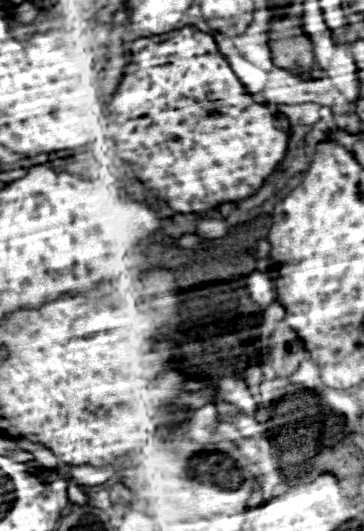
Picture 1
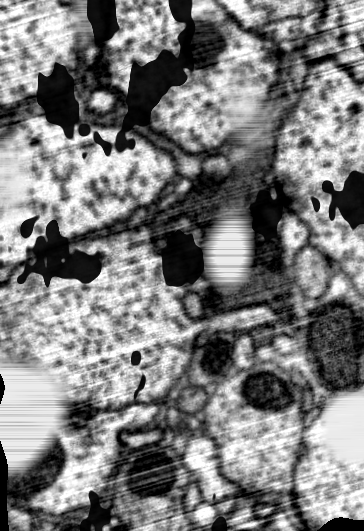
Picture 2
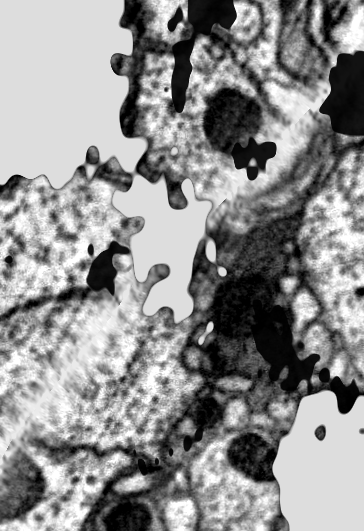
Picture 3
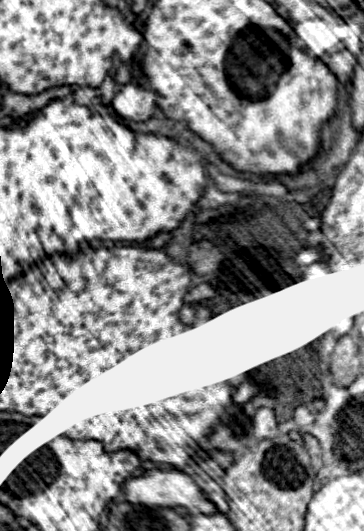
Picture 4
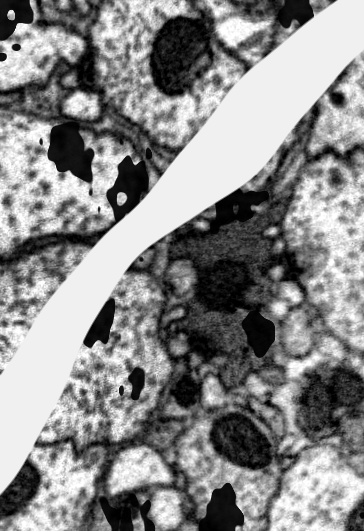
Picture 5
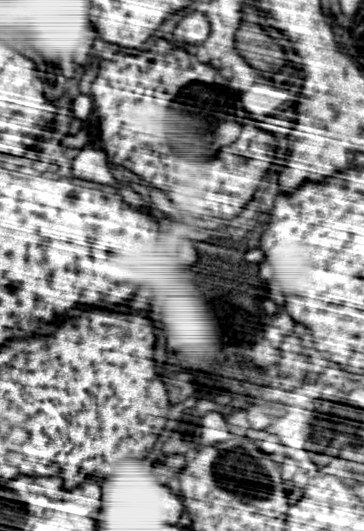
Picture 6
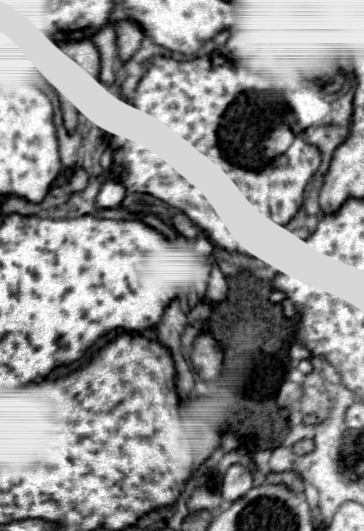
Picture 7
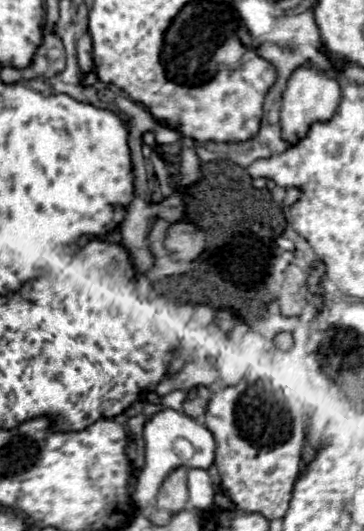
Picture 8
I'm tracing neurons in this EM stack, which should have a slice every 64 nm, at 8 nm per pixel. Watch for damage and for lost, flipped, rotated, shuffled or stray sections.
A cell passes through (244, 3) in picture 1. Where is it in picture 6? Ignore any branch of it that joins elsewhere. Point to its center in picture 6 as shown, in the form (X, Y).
(194, 29)

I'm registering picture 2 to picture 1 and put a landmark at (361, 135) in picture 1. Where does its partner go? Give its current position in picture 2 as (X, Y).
(345, 43)

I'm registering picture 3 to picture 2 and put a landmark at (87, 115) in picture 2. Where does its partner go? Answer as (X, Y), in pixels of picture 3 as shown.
(103, 173)

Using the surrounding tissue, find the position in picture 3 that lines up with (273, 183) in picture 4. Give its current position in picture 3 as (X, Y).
(251, 206)

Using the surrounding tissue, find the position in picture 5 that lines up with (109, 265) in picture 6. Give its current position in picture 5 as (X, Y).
(91, 201)

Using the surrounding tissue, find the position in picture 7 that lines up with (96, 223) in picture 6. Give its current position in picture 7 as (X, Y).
(119, 250)

